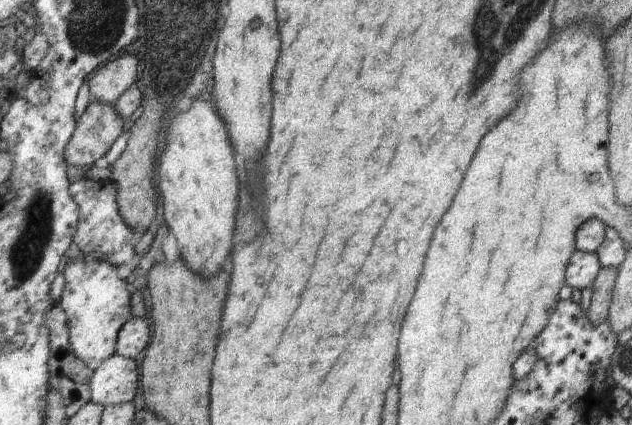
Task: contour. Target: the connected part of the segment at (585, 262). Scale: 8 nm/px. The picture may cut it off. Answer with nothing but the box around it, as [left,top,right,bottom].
[564,250,600,291]

